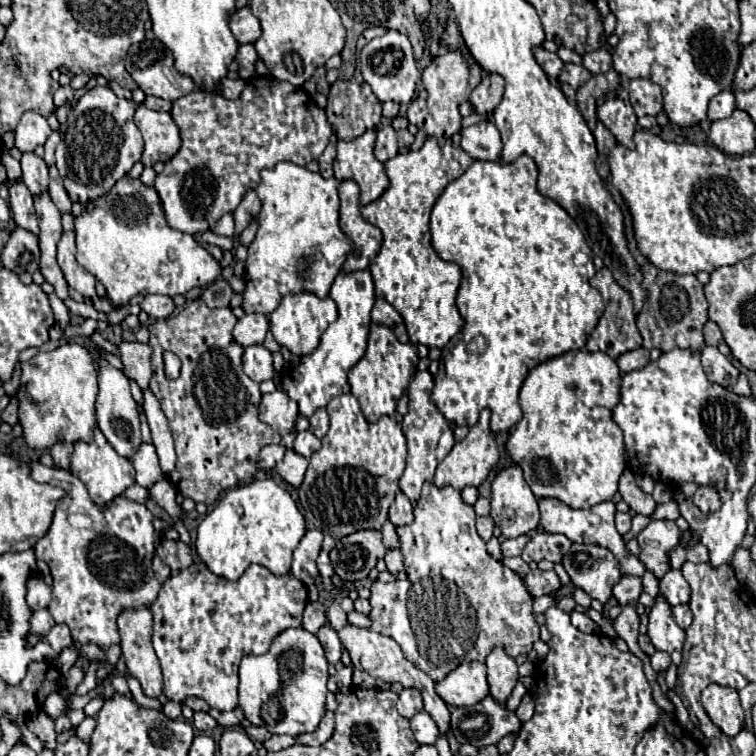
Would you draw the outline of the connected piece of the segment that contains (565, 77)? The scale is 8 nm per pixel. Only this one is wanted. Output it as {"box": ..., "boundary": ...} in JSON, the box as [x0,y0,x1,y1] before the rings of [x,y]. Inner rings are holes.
{"box":[559,64,591,90],"boundary":[[[565,64],[563,72],[559,74],[559,80],[565,82],[565,84],[569,84],[569,86],[575,88],[575,90],[577,90],[579,86],[583,86],[589,78],[591,78],[589,70],[585,70],[583,66],[577,66],[577,64]]]}

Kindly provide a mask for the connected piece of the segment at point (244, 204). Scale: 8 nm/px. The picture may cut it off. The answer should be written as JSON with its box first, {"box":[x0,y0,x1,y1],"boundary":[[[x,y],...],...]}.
{"box":[233,190,261,234],"boundary":[[[249,190],[233,214],[235,216],[235,234],[241,234],[251,224],[251,220],[257,218],[259,210],[261,210],[261,200],[255,190]]]}

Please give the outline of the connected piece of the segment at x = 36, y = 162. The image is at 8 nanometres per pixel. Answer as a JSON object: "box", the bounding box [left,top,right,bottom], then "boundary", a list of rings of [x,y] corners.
{"box":[21,152,49,196],"boundary":[[[27,152],[21,158],[21,168],[23,168],[23,182],[27,184],[31,194],[33,196],[43,194],[49,186],[49,172],[43,158],[35,156],[33,152]]]}

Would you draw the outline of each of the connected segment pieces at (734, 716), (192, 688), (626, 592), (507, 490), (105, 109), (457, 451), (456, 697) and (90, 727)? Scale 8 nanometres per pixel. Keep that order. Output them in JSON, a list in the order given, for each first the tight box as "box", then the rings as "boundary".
[{"box":[701,684,743,738],"boundary":[[[709,684],[701,692],[701,702],[709,718],[721,732],[729,738],[733,738],[743,728],[743,708],[739,702],[739,694],[735,688],[721,686],[721,684]]]},{"box":[151,562,307,710],"boundary":[[[197,562],[171,578],[161,586],[157,600],[151,606],[153,614],[153,648],[163,668],[165,696],[173,702],[183,702],[187,696],[203,698],[211,708],[233,710],[237,708],[237,666],[245,654],[265,654],[271,640],[287,628],[301,626],[301,614],[307,604],[307,588],[293,574],[273,576],[259,564],[247,568],[237,582],[227,582],[207,570],[203,562]]]},{"box":[613,578,641,606],"boundary":[[[621,578],[613,586],[613,598],[621,606],[627,606],[629,602],[637,602],[639,596],[641,596],[641,578]]]},{"box":[490,465,539,538],"boundary":[[[518,465],[505,468],[497,474],[497,478],[491,484],[491,493],[490,516],[505,538],[517,538],[539,526],[538,500],[529,488],[529,484],[525,482],[523,470]]]},{"box":[55,88,143,206],"boundary":[[[93,88],[75,104],[67,124],[63,126],[61,144],[55,150],[57,170],[65,182],[65,190],[73,202],[87,206],[93,198],[107,194],[143,154],[143,138],[133,122],[137,104],[117,98],[111,88]]]},{"box":[433,410,499,490],"boundary":[[[483,410],[479,414],[479,422],[469,430],[467,438],[461,440],[459,444],[453,446],[453,450],[439,462],[437,466],[437,472],[435,472],[435,478],[433,478],[433,484],[437,488],[443,488],[443,486],[453,486],[455,490],[463,490],[465,486],[479,486],[489,470],[497,464],[499,460],[499,452],[497,452],[497,442],[489,430],[489,416],[491,412],[489,410]]]},{"box":[435,662,489,706],"boundary":[[[465,662],[437,682],[435,688],[449,706],[473,706],[489,694],[485,664]]]},{"box":[77,716,97,742],"boundary":[[[89,716],[89,718],[85,718],[79,726],[77,726],[77,736],[81,738],[81,740],[85,740],[85,742],[89,742],[89,738],[91,738],[91,734],[93,734],[93,730],[95,730],[95,726],[97,726],[97,720],[93,718],[93,716]]]}]

